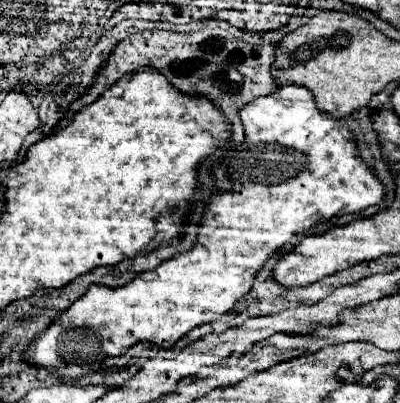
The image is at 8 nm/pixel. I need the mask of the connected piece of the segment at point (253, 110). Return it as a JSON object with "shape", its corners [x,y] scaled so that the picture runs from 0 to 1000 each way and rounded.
{"shape":[[[705,211],[700,221],[690,221],[680,236],[665,236],[665,241],[645,241],[640,251],[610,261],[600,275],[595,275],[600,295],[605,295],[605,310],[610,310],[610,350],[600,365],[585,365],[570,390],[560,400],[545,400],[535,414],[530,414],[530,429],[525,439],[535,439],[535,464],[540,464],[540,484],[530,484],[520,499],[515,499],[515,514],[510,514],[510,538],[505,538],[505,558],[500,558],[500,573],[495,573],[495,598],[490,608],[475,618],[475,623],[460,623],[460,628],[445,628],[435,633],[430,643],[410,648],[405,658],[395,658],[390,667],[380,672],[360,672],[360,677],[345,677],[325,702],[305,707],[305,712],[265,712],[265,707],[225,707],[225,717],[195,742],[185,747],[180,762],[170,762],[160,777],[150,777],[145,787],[135,787],[135,797],[125,801],[125,811],[100,826],[90,836],[90,846],[80,846],[65,871],[60,871],[60,896],[85,906],[85,911],[110,911],[120,916],[125,926],[140,926],[145,935],[155,935],[155,906],[175,901],[165,896],[160,886],[165,881],[180,881],[180,886],[215,886],[215,881],[230,881],[230,886],[245,886],[250,876],[260,886],[295,886],[295,881],[310,881],[320,861],[340,856],[340,851],[355,851],[355,846],[370,846],[370,851],[385,851],[395,861],[410,861],[410,866],[425,866],[450,836],[460,836],[475,816],[495,811],[495,806],[510,806],[510,801],[530,801],[530,797],[545,797],[565,772],[580,767],[580,757],[610,737],[610,727],[620,727],[620,717],[630,712],[630,697],[635,697],[635,677],[650,672],[650,663],[715,603],[725,598],[740,578],[755,578],[765,568],[775,568],[775,558],[790,558],[795,548],[810,548],[810,543],[825,543],[835,538],[840,529],[895,529],[895,524],[910,524],[915,514],[925,509],[940,509],[960,494],[960,459],[935,439],[935,429],[925,424],[925,414],[895,390],[890,380],[890,345],[885,335],[875,330],[875,320],[865,315],[865,305],[855,295],[835,295],[835,290],[810,290],[810,280],[800,280],[790,270],[790,256],[780,251],[780,236],[770,236],[765,221],[750,221],[745,211]]]}

